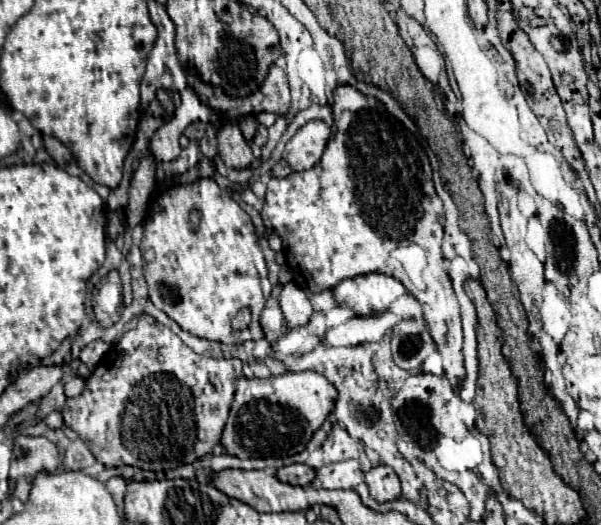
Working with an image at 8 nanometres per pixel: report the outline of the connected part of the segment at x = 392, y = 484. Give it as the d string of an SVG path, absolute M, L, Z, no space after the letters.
M377 465L365 473L365 483L375 501L395 501L401 497L401 485L397 473L387 465Z

